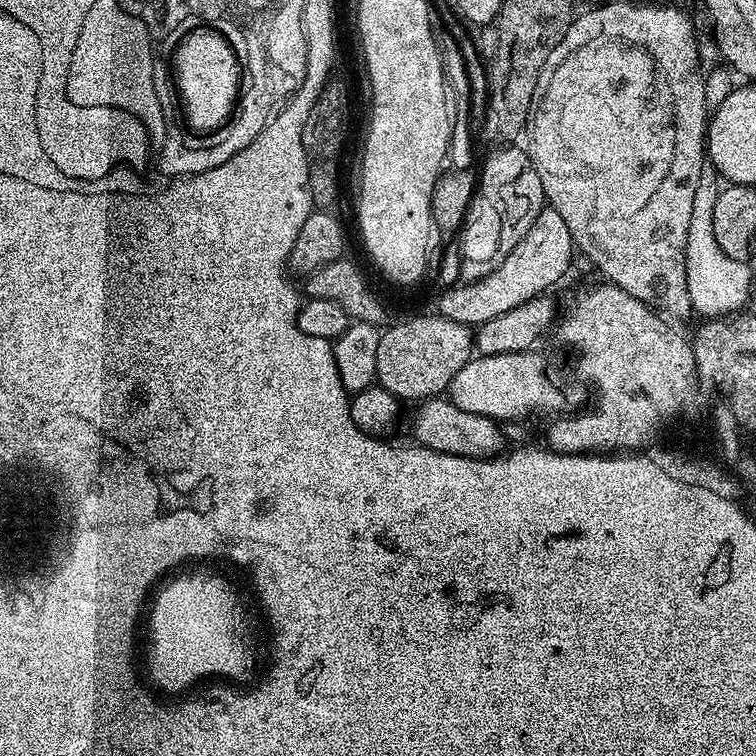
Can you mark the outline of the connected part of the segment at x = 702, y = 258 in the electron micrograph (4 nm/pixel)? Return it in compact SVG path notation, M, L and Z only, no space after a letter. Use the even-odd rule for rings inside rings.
M706 174L700 179L698 190L694 190L694 210L690 213L690 230L686 242L686 290L690 290L690 302L693 313L700 318L715 318L718 316L731 316L739 313L749 303L752 291L752 272L743 260L729 258L722 254L722 246L714 238L714 202L718 202L721 185L716 184L717 177Z

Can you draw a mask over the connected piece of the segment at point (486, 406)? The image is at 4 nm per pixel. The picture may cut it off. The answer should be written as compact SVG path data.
M539 351L515 352L514 354L494 354L493 356L477 355L466 362L458 374L450 382L447 395L453 404L470 414L489 416L491 420L505 422L504 420L524 420L535 412L556 412L564 404L564 396L556 389L554 381L548 377L548 364L539 356Z

